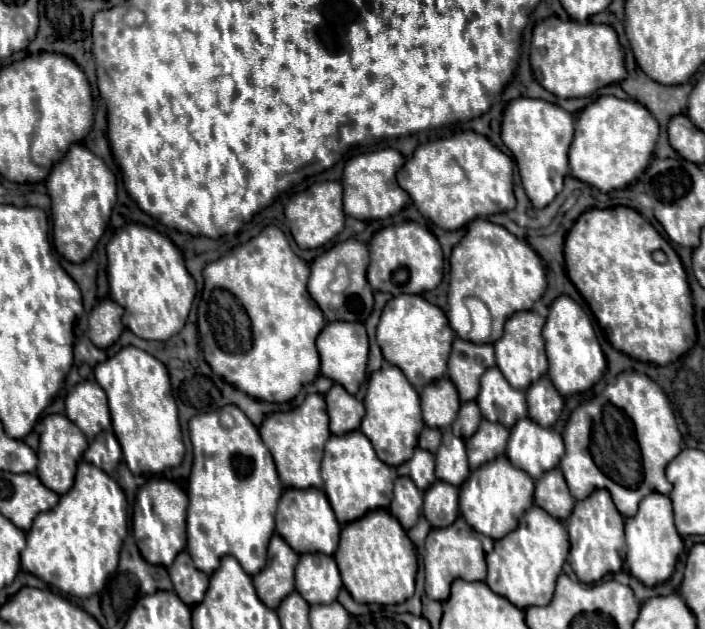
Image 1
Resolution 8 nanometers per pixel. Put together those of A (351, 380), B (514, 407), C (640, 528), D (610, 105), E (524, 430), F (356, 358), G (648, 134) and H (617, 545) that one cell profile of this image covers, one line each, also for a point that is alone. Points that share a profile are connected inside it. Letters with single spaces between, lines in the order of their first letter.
A F
B
C
D G
E
H

